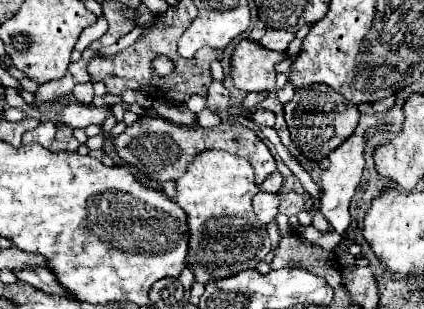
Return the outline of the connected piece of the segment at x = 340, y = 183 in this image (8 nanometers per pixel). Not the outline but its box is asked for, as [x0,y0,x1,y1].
[319,114,383,234]

